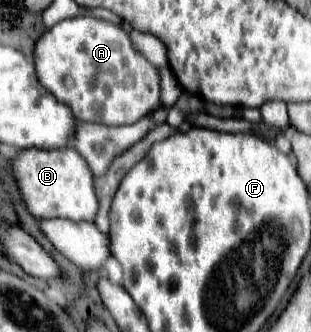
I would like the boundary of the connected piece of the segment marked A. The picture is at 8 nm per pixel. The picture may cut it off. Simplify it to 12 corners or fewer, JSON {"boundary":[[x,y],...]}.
{"boundary":[[62,20],[34,44],[38,82],[80,122],[134,124],[156,68],[120,26]]}

